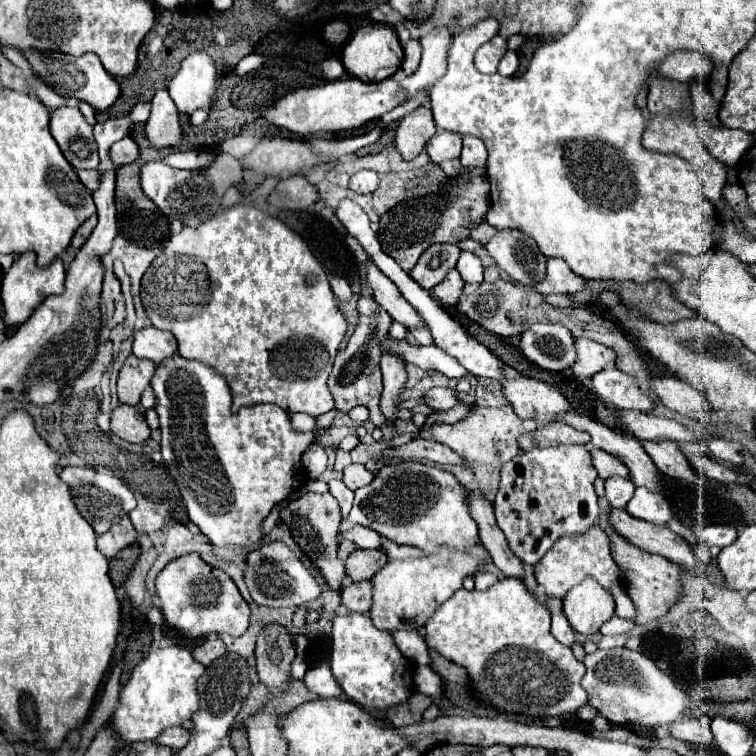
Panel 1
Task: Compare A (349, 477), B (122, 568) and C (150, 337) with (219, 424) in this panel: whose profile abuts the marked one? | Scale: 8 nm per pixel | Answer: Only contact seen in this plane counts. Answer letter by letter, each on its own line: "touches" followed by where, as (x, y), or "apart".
A: apart
B: apart
C: touches (167, 358)

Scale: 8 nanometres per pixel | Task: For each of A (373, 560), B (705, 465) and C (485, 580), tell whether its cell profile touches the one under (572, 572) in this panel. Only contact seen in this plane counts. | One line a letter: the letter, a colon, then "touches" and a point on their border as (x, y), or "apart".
A: apart
B: apart
C: apart

